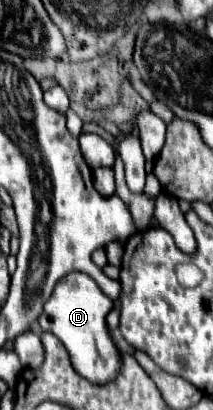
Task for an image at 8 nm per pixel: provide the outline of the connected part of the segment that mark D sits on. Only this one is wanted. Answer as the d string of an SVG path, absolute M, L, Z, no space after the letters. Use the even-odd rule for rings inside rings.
M70 272L58 282L54 294L44 306L42 318L38 318L40 328L52 332L64 344L76 372L98 386L112 382L112 378L118 376L122 364L122 354L116 348L112 334L106 326L106 316L112 308L114 302L98 288L98 284L90 276L82 272Z

